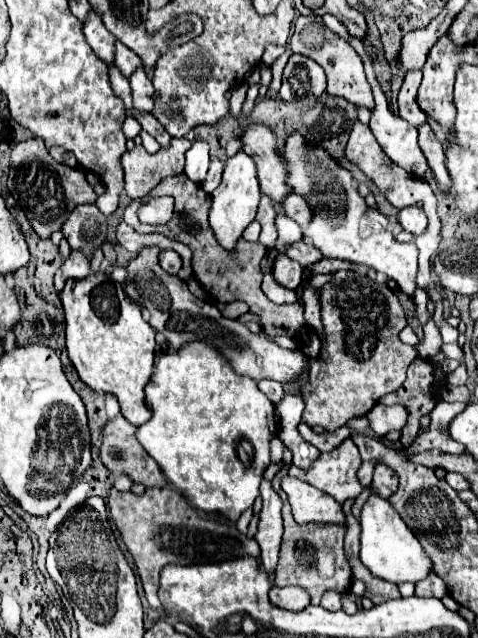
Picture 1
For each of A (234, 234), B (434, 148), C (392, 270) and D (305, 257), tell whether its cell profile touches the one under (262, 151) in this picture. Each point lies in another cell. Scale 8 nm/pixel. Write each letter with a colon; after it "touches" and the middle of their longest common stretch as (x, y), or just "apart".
A: touches (256, 168)
B: apart
C: touches (285, 166)
D: apart

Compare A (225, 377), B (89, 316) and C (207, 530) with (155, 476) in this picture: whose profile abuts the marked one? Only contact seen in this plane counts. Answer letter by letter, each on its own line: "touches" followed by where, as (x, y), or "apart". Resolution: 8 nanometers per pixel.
A: touches (150, 455)
B: touches (127, 420)
C: touches (156, 486)

